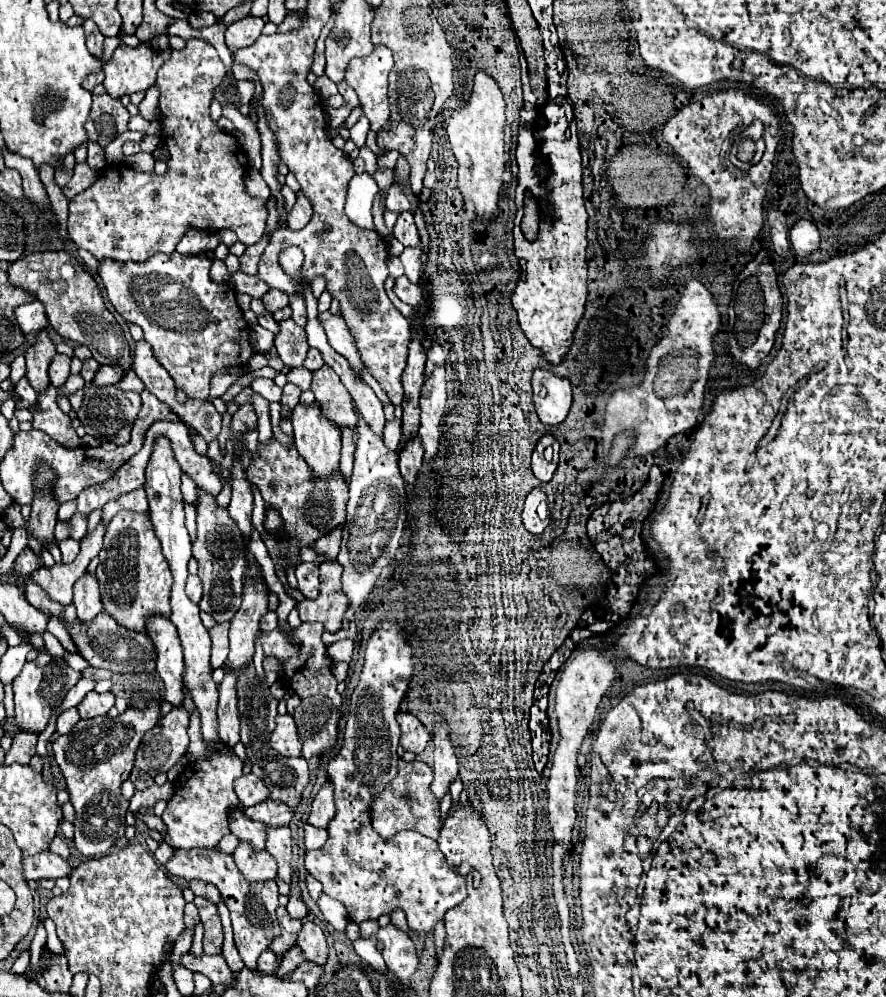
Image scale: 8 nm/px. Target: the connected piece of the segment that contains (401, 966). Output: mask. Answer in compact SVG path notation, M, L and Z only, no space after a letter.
M394 924L380 928L376 938L384 942L382 956L388 970L400 976L402 980L408 980L418 968L418 954L416 954L412 938L400 928L396 928Z

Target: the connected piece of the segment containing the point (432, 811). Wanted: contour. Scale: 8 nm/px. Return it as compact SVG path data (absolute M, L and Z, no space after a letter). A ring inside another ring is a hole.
M414 762L408 764L408 774L398 774L380 796L374 796L370 804L370 816L372 816L372 828L384 838L390 840L396 832L402 830L416 830L432 840L438 840L438 832L442 828L440 820L440 804L436 796L432 796L430 784L432 784L432 768L424 762L420 762L420 768L414 772ZM410 794L410 798L406 798Z

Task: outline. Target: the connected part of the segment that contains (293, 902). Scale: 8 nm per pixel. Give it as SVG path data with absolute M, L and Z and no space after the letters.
M292 896L290 898L290 902L288 902L288 906L286 906L286 910L288 910L288 914L292 916L292 918L306 918L306 914L308 914L308 908L306 908L306 904L300 900L300 898L296 898L296 896Z

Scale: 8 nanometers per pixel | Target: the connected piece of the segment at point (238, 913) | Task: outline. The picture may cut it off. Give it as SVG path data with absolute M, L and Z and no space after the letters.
M192 848L192 850L174 850L174 856L164 864L164 868L168 870L168 874L172 876L178 876L182 880L204 880L208 884L214 884L220 894L222 894L222 900L226 904L226 908L230 910L230 918L232 918L232 928L234 928L234 942L236 942L236 948L244 960L244 964L254 970L256 968L256 960L258 956L270 946L270 942L280 934L280 926L278 926L278 920L276 920L276 908L278 908L278 886L274 880L266 880L266 882L248 882L236 862L234 862L234 856L232 854L226 854L226 852L220 852L218 848Z

